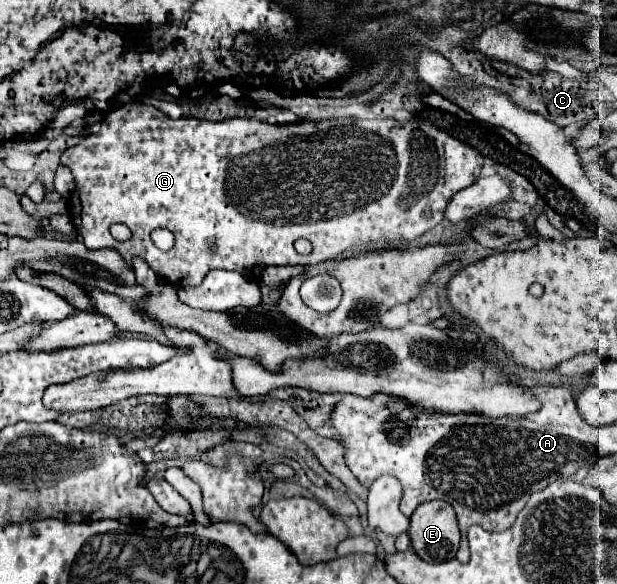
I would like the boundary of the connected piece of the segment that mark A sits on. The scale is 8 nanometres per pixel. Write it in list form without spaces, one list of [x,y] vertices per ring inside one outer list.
[[[532,387],[532,397],[540,401],[540,409],[534,411],[534,413],[526,413],[526,415],[518,415],[514,417],[514,423],[504,423],[504,425],[496,425],[494,419],[486,417],[486,415],[476,415],[476,413],[442,413],[442,411],[424,411],[422,407],[418,405],[410,405],[410,401],[402,399],[402,397],[394,397],[394,395],[384,395],[384,393],[378,393],[378,395],[372,395],[372,397],[358,397],[358,395],[352,395],[352,393],[342,393],[342,399],[334,405],[332,413],[330,413],[330,425],[332,429],[336,431],[338,435],[338,441],[344,445],[344,459],[346,459],[346,465],[350,467],[350,471],[354,473],[354,477],[364,485],[364,487],[370,487],[378,477],[382,475],[392,475],[400,481],[402,485],[402,501],[400,501],[400,511],[410,517],[412,511],[420,505],[420,503],[426,503],[426,501],[434,501],[434,499],[440,499],[440,501],[446,501],[454,507],[454,513],[458,517],[458,527],[460,527],[460,533],[462,533],[462,541],[460,541],[460,549],[456,553],[456,559],[460,563],[468,563],[468,557],[470,557],[470,551],[468,551],[468,545],[466,545],[466,531],[472,527],[472,525],[480,525],[482,529],[486,531],[504,531],[512,525],[512,521],[516,519],[516,515],[520,513],[520,509],[526,505],[528,497],[536,491],[542,491],[546,489],[546,485],[550,485],[552,481],[556,479],[562,479],[562,477],[570,477],[574,475],[580,467],[586,465],[586,461],[590,465],[594,465],[594,461],[598,459],[598,451],[596,451],[596,445],[590,443],[590,425],[580,417],[578,409],[576,409],[576,403],[570,399],[570,389],[568,387]]]

